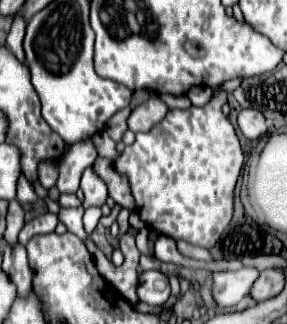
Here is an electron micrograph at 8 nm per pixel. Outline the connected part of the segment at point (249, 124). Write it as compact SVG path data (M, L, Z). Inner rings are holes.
M240 110L240 114L238 114L238 124L240 124L242 134L244 134L248 140L258 140L258 138L262 138L262 136L268 132L266 118L264 118L264 114L260 114L258 110Z

